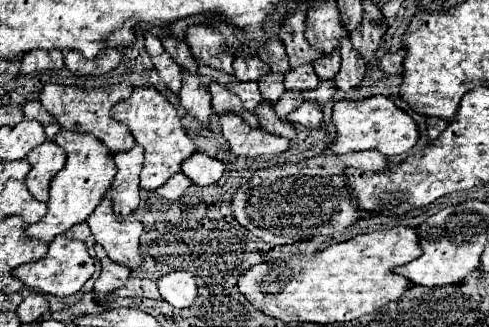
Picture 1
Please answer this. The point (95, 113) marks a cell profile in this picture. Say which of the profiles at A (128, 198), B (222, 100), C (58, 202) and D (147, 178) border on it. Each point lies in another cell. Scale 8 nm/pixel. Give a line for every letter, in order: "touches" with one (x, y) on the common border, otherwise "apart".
A: touches (123, 150)
B: apart
C: touches (90, 134)
D: touches (121, 122)

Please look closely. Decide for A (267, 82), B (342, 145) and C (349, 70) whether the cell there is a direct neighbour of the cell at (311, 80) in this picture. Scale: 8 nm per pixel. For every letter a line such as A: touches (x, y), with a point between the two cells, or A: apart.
A: touches (283, 82)
B: apart
C: apart

